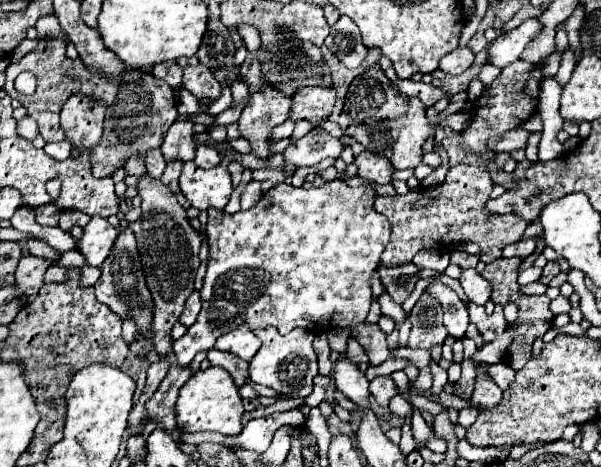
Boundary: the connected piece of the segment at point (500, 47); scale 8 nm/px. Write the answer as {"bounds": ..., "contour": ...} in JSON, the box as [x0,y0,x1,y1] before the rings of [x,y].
{"bounds":[486,18,542,68],"contour":[[[530,18],[526,22],[522,22],[518,28],[500,34],[486,52],[486,60],[498,68],[506,68],[508,64],[516,62],[518,56],[522,54],[522,50],[526,48],[526,44],[538,36],[542,24],[538,22],[538,18]]]}

